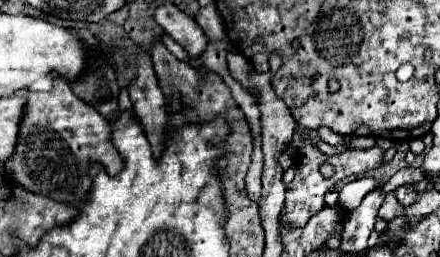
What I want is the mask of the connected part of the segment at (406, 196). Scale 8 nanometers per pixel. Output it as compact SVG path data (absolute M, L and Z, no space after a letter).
M402 186L402 188L398 188L394 194L396 194L396 200L398 200L402 206L410 206L412 202L416 202L418 190L414 190L414 186Z

